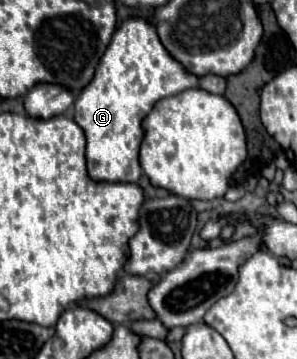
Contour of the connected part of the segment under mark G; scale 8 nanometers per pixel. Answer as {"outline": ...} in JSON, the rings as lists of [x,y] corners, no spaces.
{"outline":[[[127,17],[101,57],[93,81],[75,101],[75,121],[87,137],[89,175],[95,181],[139,181],[139,147],[145,137],[143,119],[159,99],[197,87],[197,81],[199,77],[189,73],[163,47],[157,27],[147,17]]]}

